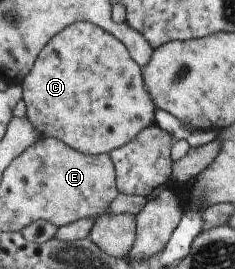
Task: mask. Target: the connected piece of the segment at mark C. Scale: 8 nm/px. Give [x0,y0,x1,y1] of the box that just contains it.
[20,21,156,155]

